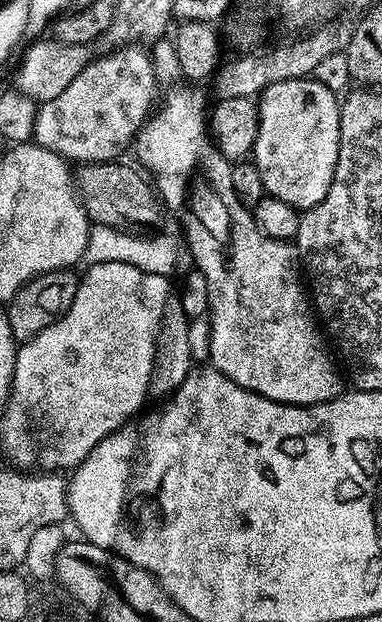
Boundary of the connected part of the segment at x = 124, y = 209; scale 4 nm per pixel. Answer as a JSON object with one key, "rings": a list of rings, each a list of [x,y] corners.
{"rings":[[[113,160],[111,162],[90,162],[75,167],[74,189],[88,214],[89,223],[109,226],[125,232],[140,228],[136,226],[155,224],[160,210],[162,214],[161,199],[153,183],[135,165],[132,166],[127,166],[124,160]]]}

